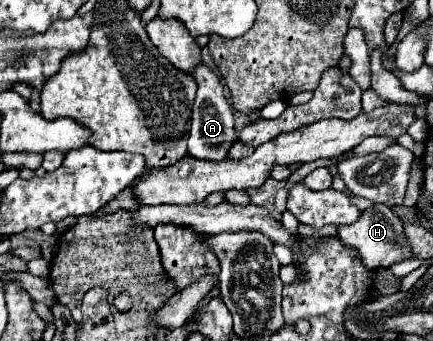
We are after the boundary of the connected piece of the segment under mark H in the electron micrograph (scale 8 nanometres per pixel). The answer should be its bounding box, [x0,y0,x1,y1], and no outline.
[336,204,412,270]

